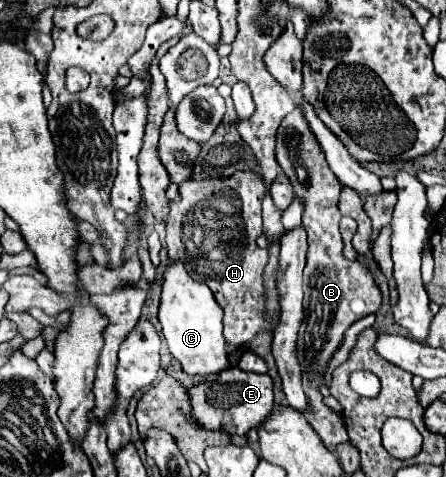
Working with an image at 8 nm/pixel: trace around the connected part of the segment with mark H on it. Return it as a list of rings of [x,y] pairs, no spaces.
[[[251,170],[235,172],[231,178],[225,178],[225,184],[227,184],[227,180],[229,180],[229,184],[233,184],[233,188],[229,186],[229,190],[225,190],[225,196],[231,198],[231,202],[233,202],[233,210],[223,210],[223,212],[225,212],[225,214],[235,214],[235,216],[221,216],[221,178],[219,178],[219,180],[203,180],[203,182],[191,182],[191,180],[185,180],[183,184],[179,184],[179,196],[181,196],[181,200],[177,200],[177,202],[169,202],[169,216],[167,216],[167,222],[165,222],[165,228],[167,228],[167,238],[165,238],[165,240],[167,240],[167,248],[169,248],[169,258],[173,258],[173,260],[181,260],[181,262],[185,264],[185,268],[187,268],[193,276],[203,276],[205,282],[207,282],[207,286],[209,286],[211,292],[215,294],[217,304],[219,304],[219,306],[223,308],[223,312],[225,312],[225,316],[223,316],[223,336],[225,336],[225,342],[227,342],[229,346],[241,346],[241,344],[249,342],[257,332],[267,332],[267,330],[271,328],[271,326],[267,324],[267,320],[263,318],[263,316],[265,316],[263,268],[265,268],[265,264],[267,264],[267,250],[261,250],[261,248],[255,244],[257,236],[261,234],[261,196],[263,196],[265,188],[263,188],[263,182],[257,178],[257,174],[251,172]]]

